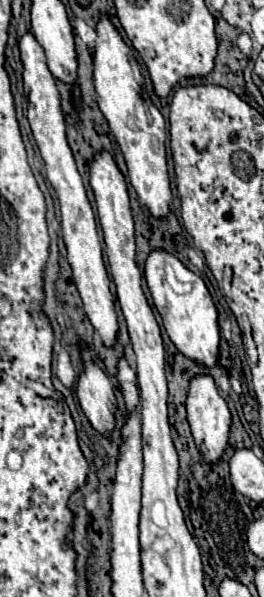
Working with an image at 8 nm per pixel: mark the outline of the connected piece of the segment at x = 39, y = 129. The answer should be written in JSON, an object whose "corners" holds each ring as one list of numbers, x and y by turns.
{"corners":[[25,33,19,41,21,49,21,61,23,61,23,89,27,95,27,119,33,131,33,137,37,141,37,147,41,151,41,157,45,161,47,169,47,179,53,185,57,197,59,197,59,209,61,209,61,227,63,227,63,241,67,245,67,259,73,269,73,279,79,289,79,295,83,299,85,313,103,339,105,347,113,347,117,343,119,335,119,323,117,323,117,313,115,313,115,303,113,295,109,291,109,277,103,265,103,251,101,243,97,237,97,225,95,225,95,215,91,211,91,205,85,195,85,187,81,181,81,175,75,167,73,153,67,145,65,137,65,119,61,113,61,103,59,103,59,91,55,87,55,79,51,71,47,69,45,63,45,53,41,45,35,41,33,33]]}

